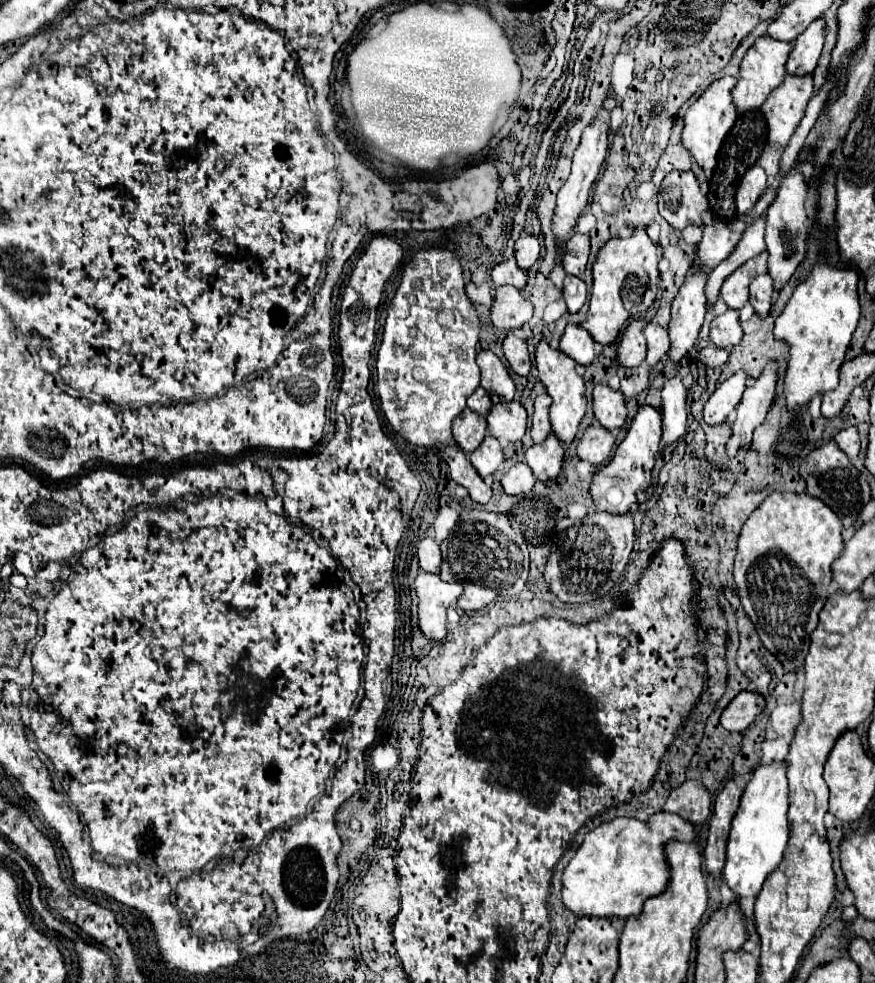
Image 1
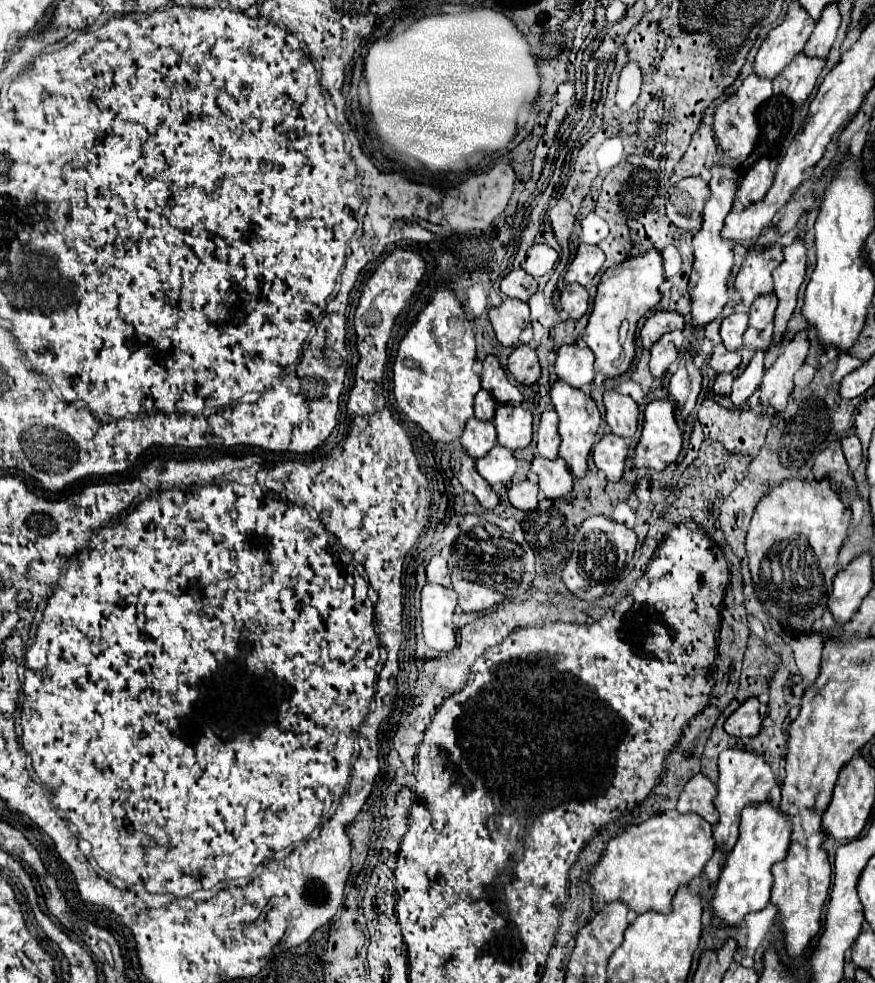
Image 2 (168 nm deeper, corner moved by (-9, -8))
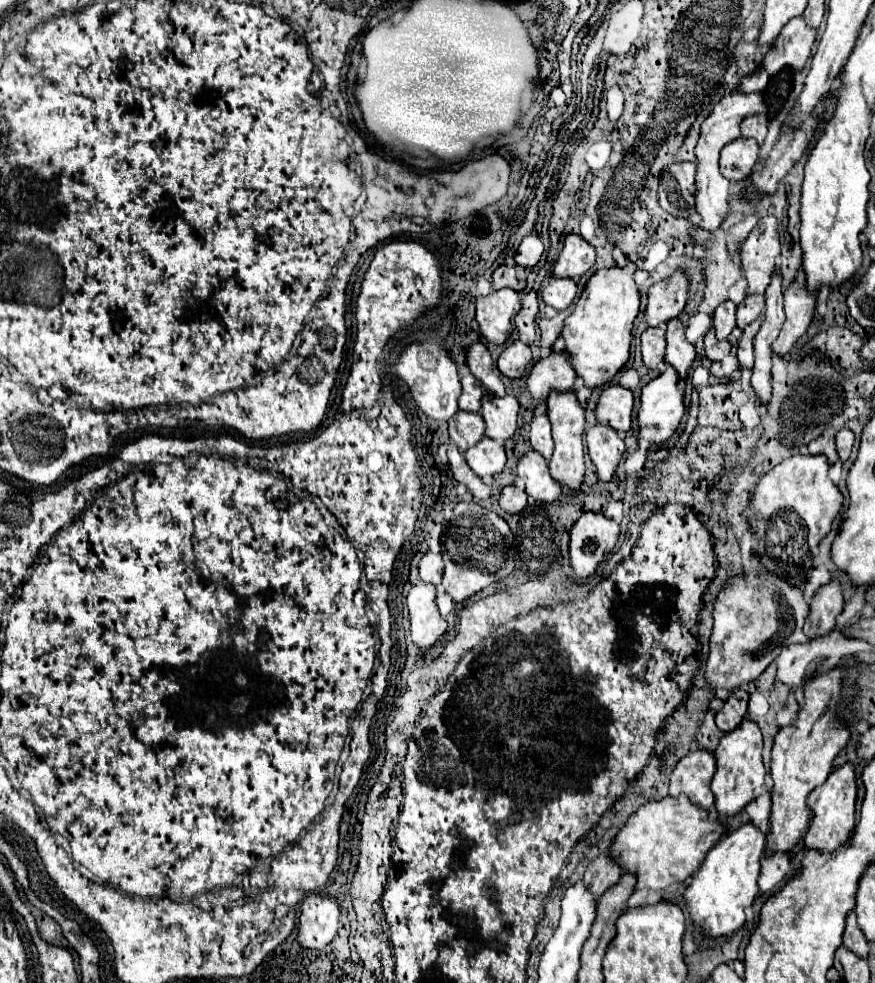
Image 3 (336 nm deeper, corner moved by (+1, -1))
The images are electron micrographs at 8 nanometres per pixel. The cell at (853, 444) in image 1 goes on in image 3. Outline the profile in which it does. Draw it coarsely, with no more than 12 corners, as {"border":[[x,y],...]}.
{"border":[[840,429],[836,433],[836,447],[840,461],[850,457],[854,435]]}

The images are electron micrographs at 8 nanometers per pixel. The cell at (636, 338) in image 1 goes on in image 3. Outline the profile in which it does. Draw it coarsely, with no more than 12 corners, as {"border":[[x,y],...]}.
{"border":[[684,271],[648,289],[650,327],[678,317],[688,301]]}

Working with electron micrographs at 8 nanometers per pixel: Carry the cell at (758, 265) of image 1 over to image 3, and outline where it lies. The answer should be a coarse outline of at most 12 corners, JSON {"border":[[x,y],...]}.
{"border":[[766,215],[742,245],[748,293],[764,293],[778,267],[780,235]]}

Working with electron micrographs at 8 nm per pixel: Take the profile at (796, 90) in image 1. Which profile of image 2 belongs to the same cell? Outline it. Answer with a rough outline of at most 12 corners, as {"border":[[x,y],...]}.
{"border":[[798,54],[772,82],[776,96],[802,108],[824,68]]}

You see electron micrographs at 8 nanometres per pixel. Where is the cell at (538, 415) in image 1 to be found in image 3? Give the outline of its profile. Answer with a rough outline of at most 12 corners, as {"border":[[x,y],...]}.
{"border":[[536,415],[530,425],[530,443],[544,459],[552,457],[550,421]]}

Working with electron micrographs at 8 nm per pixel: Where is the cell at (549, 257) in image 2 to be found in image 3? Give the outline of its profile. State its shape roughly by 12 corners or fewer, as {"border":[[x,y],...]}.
{"border":[[528,235],[514,259],[522,267],[540,261],[544,245],[538,235]]}

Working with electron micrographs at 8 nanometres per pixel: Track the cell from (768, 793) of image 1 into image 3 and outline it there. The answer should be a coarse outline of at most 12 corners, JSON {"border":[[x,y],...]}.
{"border":[[724,835],[682,899],[708,939],[744,925],[766,837]]}

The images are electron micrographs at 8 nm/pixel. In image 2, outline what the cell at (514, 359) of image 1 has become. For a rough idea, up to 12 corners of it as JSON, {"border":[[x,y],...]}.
{"border":[[516,346],[508,370],[520,384],[536,384],[540,364],[530,346]]}

